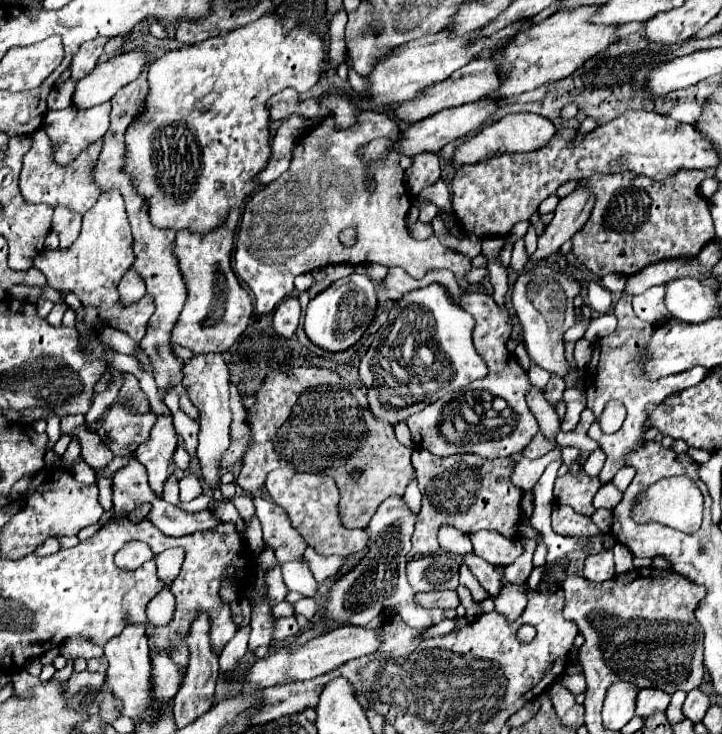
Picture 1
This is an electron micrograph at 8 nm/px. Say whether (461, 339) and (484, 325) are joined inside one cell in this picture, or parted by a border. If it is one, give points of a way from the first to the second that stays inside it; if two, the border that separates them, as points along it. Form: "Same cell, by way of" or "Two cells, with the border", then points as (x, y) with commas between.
Two cells, with the border (488, 370), (485, 360), (477, 353), (473, 343), (473, 316), (464, 309), (461, 309), (461, 307), (451, 303), (450, 300)

